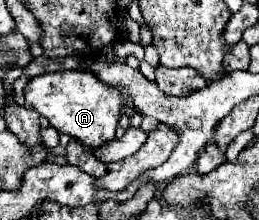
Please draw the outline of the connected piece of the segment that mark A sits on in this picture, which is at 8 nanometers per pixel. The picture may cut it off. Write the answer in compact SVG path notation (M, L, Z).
M73 69L43 73L29 79L25 87L25 105L37 109L43 117L47 117L51 127L55 127L57 131L89 147L99 147L101 143L115 137L117 121L123 113L123 95L117 87L99 81L91 71Z

